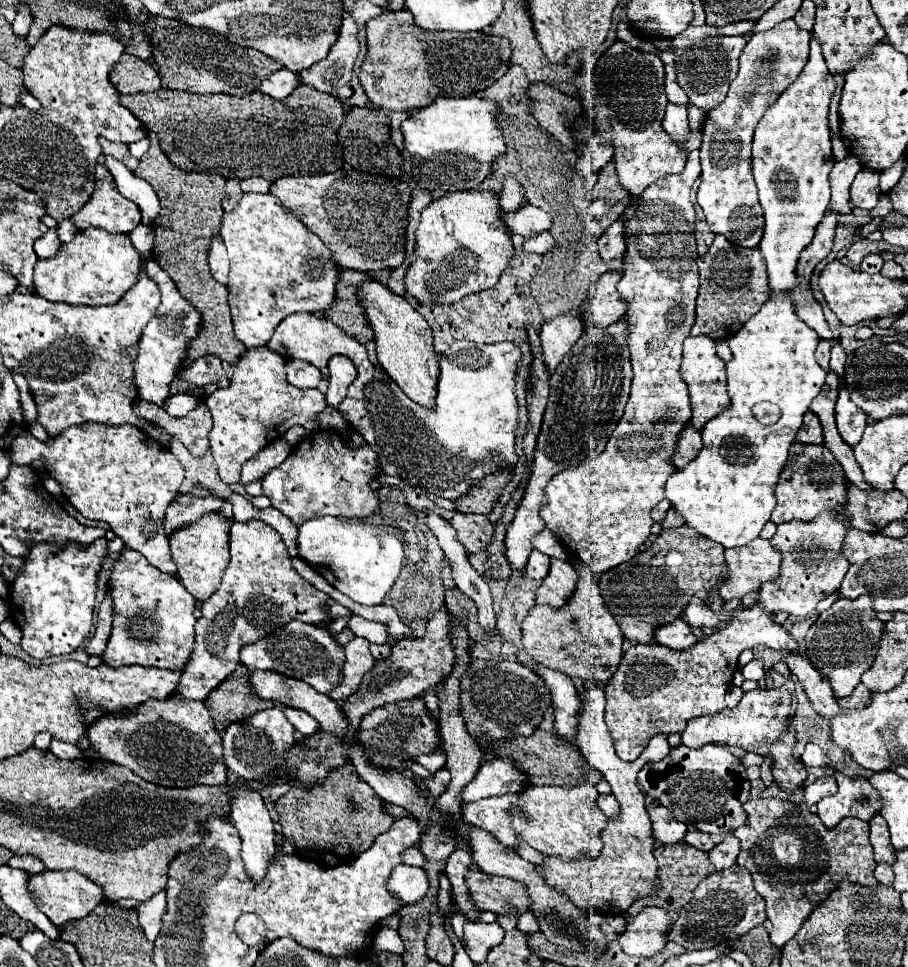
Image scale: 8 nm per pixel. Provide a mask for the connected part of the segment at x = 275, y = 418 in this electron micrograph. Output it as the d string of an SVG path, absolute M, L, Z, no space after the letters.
M269 347L247 349L235 363L231 385L217 389L205 399L213 415L213 429L209 433L211 453L219 467L223 483L239 481L241 465L253 459L263 447L279 439L289 427L303 425L315 429L315 417L325 409L325 395L319 389L297 389L285 377L285 359Z

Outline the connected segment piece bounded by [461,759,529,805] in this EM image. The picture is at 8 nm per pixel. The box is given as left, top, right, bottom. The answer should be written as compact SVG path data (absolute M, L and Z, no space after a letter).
M493 759L485 761L471 783L467 783L461 791L461 803L479 801L485 797L499 797L523 791L529 785L527 777L517 771L517 767L511 761L505 759Z

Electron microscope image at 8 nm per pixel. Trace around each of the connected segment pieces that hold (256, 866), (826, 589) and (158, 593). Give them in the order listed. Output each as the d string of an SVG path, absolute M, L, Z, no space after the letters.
M233 787L233 805L231 805L231 821L237 827L243 847L241 857L245 863L245 871L251 881L261 881L267 873L269 861L275 857L275 823L269 817L269 811L263 803L263 797L257 791L247 791L241 787Z
M821 513L821 517L805 523L805 521L789 521L777 525L777 533L771 537L771 543L781 551L781 575L779 581L765 583L759 589L759 601L753 603L769 613L789 613L795 617L809 615L815 605L835 593L841 585L843 575L849 569L847 559L841 557L841 545L847 529L833 519L829 513Z
M127 549L117 565L111 571L111 591L113 591L113 631L103 655L103 661L111 667L119 665L143 665L143 667L165 667L165 669L183 669L193 653L195 645L195 599L179 583L175 575L163 573L153 567L141 553Z

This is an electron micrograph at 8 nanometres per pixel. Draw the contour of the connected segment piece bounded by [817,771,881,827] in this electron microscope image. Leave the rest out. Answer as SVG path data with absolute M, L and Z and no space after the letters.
M837 771L835 779L839 791L817 803L817 815L827 827L835 827L843 817L859 817L869 821L873 813L879 813L879 795L865 777L845 777Z

